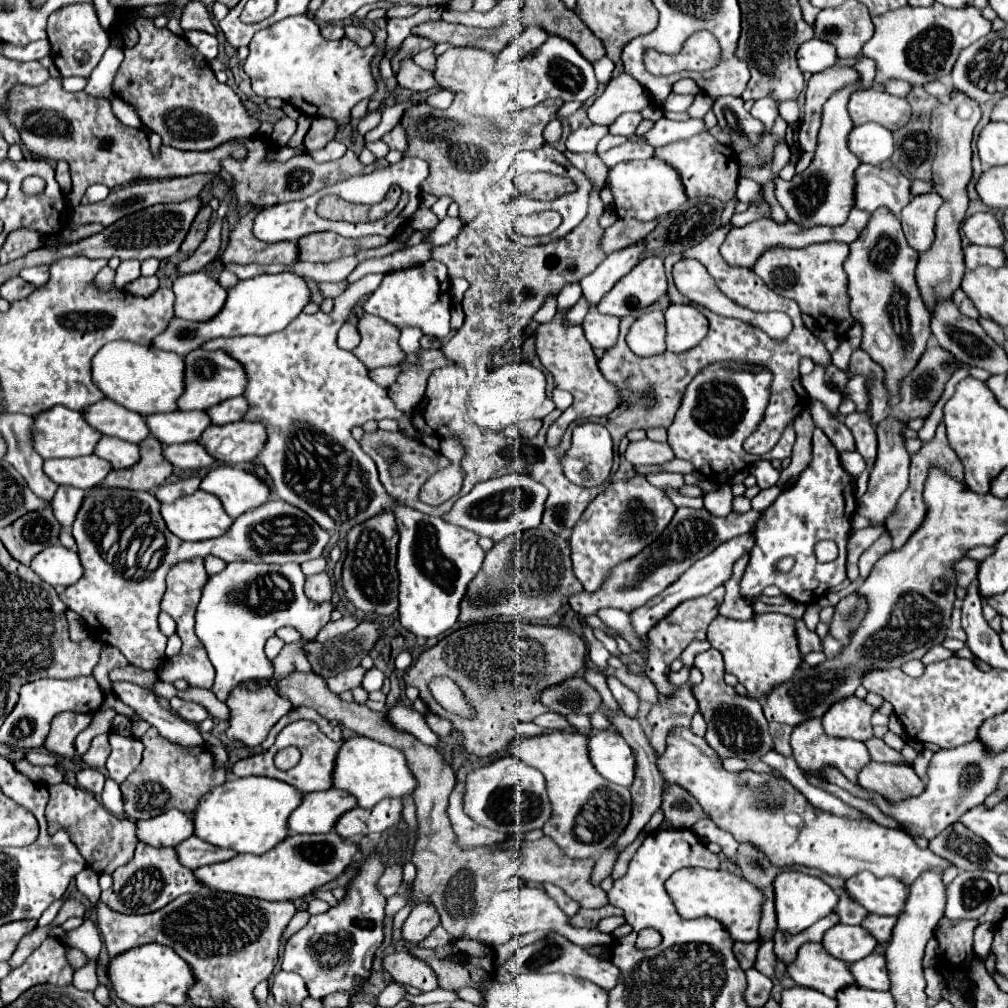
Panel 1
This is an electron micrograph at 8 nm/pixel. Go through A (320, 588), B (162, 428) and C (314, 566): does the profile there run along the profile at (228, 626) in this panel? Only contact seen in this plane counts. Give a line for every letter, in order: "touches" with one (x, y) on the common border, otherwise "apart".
A: touches (311, 598)
B: apart
C: touches (302, 571)

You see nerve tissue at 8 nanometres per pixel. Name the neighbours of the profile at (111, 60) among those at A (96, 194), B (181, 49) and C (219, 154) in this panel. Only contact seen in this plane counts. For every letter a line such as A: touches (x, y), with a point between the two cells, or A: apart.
A: apart
B: touches (116, 71)
C: touches (96, 97)

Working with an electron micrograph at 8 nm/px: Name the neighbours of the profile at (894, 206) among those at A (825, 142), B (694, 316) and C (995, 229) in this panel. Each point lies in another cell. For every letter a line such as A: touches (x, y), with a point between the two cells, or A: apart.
A: touches (854, 183)
B: apart
C: apart

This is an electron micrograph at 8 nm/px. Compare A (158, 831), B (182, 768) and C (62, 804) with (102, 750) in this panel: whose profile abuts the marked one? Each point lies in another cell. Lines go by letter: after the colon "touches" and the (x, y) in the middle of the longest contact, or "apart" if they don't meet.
A: apart
B: apart
C: apart

